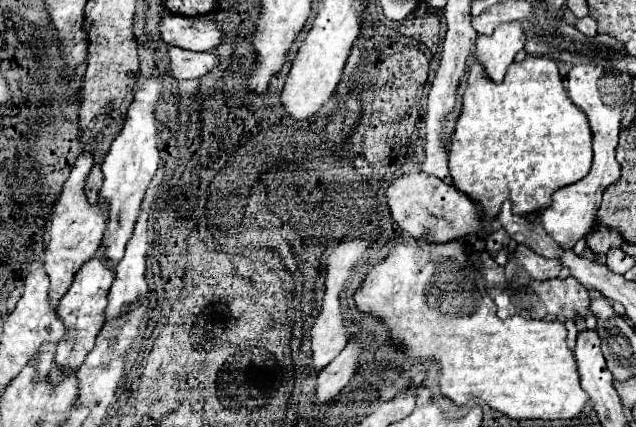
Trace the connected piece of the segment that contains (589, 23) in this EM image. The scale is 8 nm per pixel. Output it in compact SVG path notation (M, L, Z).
M585 16L585 18L581 18L581 20L577 20L577 30L579 32L583 32L585 36L597 36L599 32L597 32L597 22L595 22L595 18L589 18L589 16Z

